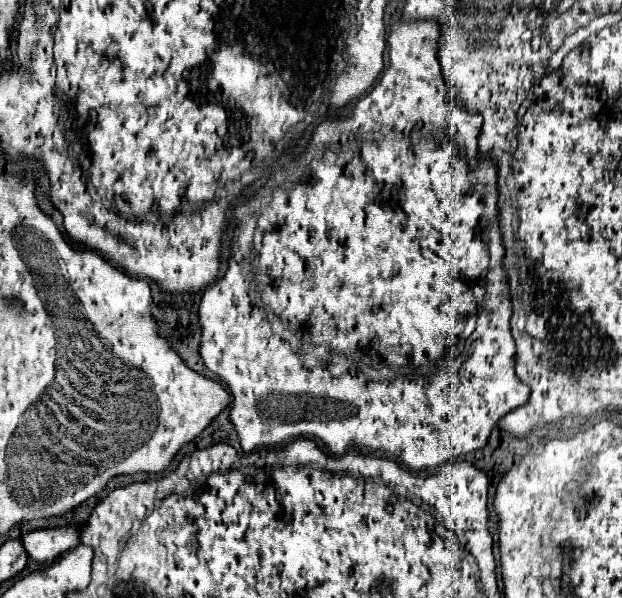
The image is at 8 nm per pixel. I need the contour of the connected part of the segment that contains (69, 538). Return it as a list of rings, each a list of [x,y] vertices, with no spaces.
[[[65,524],[55,528],[37,528],[23,536],[23,546],[35,562],[47,562],[81,542],[81,526]]]

